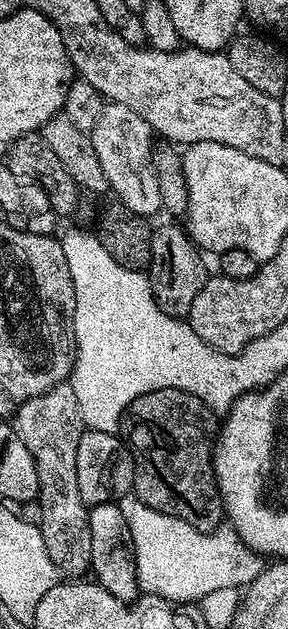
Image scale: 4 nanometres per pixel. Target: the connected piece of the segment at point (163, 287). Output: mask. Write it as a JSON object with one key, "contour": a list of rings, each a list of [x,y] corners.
{"contour":[[[157,225],[153,229],[150,240],[150,260],[146,273],[148,282],[152,285],[152,296],[156,299],[156,303],[170,317],[183,319],[194,304],[194,296],[202,292],[204,283],[210,277],[210,271],[204,267],[205,255],[189,237],[187,231],[181,225],[172,225],[176,226],[159,227]]]}

